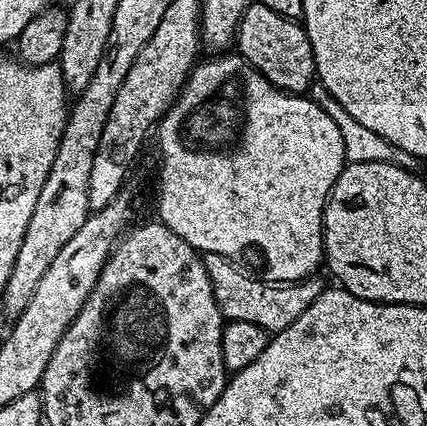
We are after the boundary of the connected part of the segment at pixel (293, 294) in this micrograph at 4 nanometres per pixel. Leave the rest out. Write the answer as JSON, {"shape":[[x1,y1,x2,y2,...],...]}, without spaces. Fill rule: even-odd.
{"shape":[[218,254,204,255,207,276,213,278,213,291,215,300,221,309,222,318,234,322,235,320,247,320,247,324,259,324,259,328,276,332,295,324,315,300,327,288,327,282,321,276,304,278,298,282,278,284,276,282,262,282,252,273,246,272,236,262,229,262]]}

